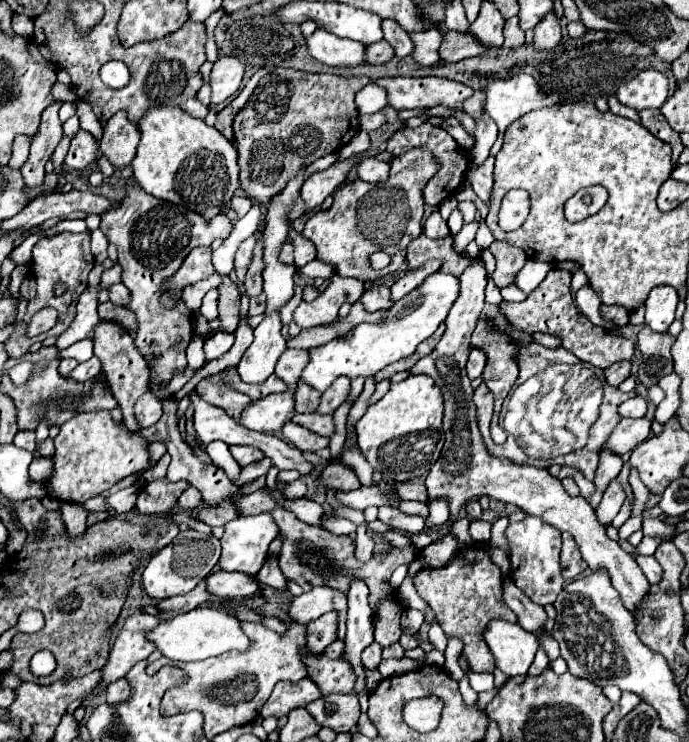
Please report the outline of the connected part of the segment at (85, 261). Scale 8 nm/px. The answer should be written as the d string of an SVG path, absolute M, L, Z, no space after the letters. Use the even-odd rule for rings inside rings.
M60 232L52 238L42 238L36 242L34 250L32 250L32 264L34 264L34 278L36 278L36 284L38 284L38 294L36 294L36 300L32 300L28 304L28 312L24 316L24 322L16 328L16 332L6 340L6 348L8 348L8 354L10 356L24 356L30 346L34 342L38 342L38 338L28 338L26 336L26 326L30 324L32 316L42 310L44 306L52 306L56 308L56 312L60 314L60 326L52 328L48 332L48 336L56 336L56 334L62 334L70 322L74 320L76 316L76 302L78 302L78 296L86 290L88 282L88 274L90 270L94 268L94 256L90 252L90 234L72 234L72 232ZM58 282L64 282L66 284L66 292L62 296L54 296L54 288Z

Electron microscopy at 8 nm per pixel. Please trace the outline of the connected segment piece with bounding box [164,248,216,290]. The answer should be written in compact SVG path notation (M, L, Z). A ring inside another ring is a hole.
M194 248L178 268L174 276L164 282L164 290L182 290L190 284L196 284L208 276L216 274L212 266L212 252L210 248Z

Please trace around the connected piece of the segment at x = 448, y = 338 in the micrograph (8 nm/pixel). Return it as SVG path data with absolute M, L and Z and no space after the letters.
M474 264L466 268L466 272L460 276L460 296L452 304L448 318L446 318L446 332L442 340L436 344L436 348L422 358L410 372L412 374L428 374L434 378L438 388L442 390L444 398L444 422L442 430L446 436L444 442L444 452L440 454L440 460L432 466L432 470L426 476L426 488L428 488L428 498L446 498L448 508L450 508L450 520L446 526L450 528L454 524L454 518L458 516L460 508L484 494L488 498L500 500L504 504L514 504L522 508L530 516L542 518L546 524L558 528L560 532L568 532L574 536L582 558L586 560L590 570L596 568L606 568L612 580L612 586L620 592L620 598L624 606L632 612L640 604L640 600L646 596L650 582L634 562L632 554L624 552L618 542L610 540L606 536L606 528L596 520L594 508L590 506L588 500L582 496L572 498L566 494L562 488L560 480L550 476L548 470L544 468L534 468L534 466L524 466L516 464L508 458L492 456L482 440L482 434L478 430L478 420L476 420L476 406L472 402L474 388L470 386L470 378L466 374L466 360L470 354L470 336L476 328L476 322L480 318L480 312L484 308L484 288L486 288L486 270L482 264Z

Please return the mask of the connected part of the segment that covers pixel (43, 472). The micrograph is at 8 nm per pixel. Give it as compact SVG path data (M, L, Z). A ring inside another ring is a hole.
M35 458L29 466L30 478L34 481L46 481L52 476L53 461L51 458Z

